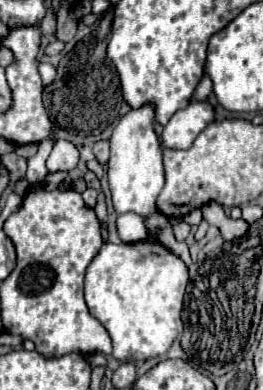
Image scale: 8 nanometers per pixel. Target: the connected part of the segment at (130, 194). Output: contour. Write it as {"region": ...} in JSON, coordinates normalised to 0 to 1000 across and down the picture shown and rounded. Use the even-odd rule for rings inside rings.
{"region":[[[551,269],[521,285],[490,285],[452,321],[430,331],[414,356],[422,403],[407,418],[414,485],[430,500],[430,531],[445,546],[521,546],[544,562],[567,562],[597,546],[597,500],[620,485],[620,413],[612,413],[612,367],[582,336],[589,279]]]}

